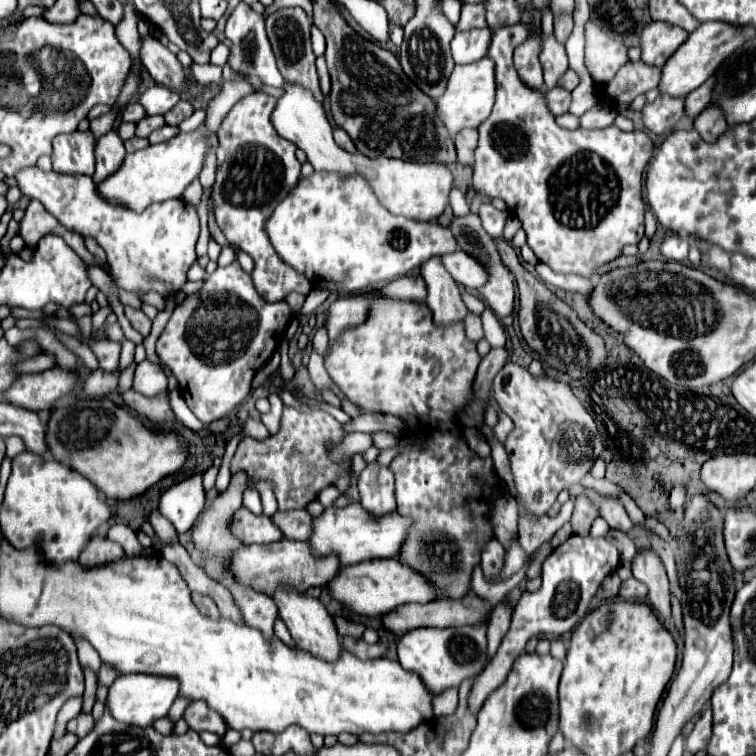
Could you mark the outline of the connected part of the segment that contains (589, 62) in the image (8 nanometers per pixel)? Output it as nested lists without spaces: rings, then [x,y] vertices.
[[[591,21],[585,25],[585,65],[589,73],[599,83],[609,83],[619,67],[623,67],[627,57],[627,47],[611,37],[607,37],[599,27],[595,27]]]

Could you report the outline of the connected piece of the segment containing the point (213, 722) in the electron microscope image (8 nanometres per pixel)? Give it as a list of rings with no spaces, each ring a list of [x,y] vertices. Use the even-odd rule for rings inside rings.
[[[203,701],[189,703],[183,713],[183,719],[193,731],[211,731],[219,737],[223,737],[227,731],[227,725],[223,723],[223,719],[219,719],[219,715],[209,711],[209,707]]]

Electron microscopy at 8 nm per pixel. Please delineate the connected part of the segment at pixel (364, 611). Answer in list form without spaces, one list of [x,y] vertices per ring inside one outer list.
[[[369,559],[363,563],[341,567],[339,573],[327,585],[335,601],[343,603],[349,611],[365,617],[385,615],[403,603],[427,603],[437,599],[437,591],[415,571],[399,565],[395,559]]]

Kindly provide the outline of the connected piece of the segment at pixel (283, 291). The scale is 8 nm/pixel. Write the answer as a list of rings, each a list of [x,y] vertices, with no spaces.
[[[257,91],[245,101],[239,101],[229,111],[221,129],[217,131],[217,135],[223,135],[223,139],[219,141],[217,149],[219,165],[211,193],[213,215],[219,229],[229,243],[239,245],[255,261],[255,269],[251,273],[253,285],[257,293],[269,303],[281,301],[289,291],[297,291],[301,295],[307,295],[311,291],[307,277],[303,277],[277,255],[265,231],[265,223],[271,217],[271,211],[295,187],[301,171],[301,163],[295,157],[295,143],[279,137],[275,127],[271,125],[271,113],[275,105],[275,97]]]

